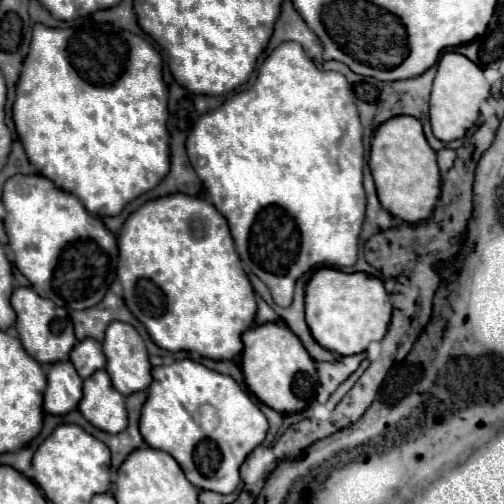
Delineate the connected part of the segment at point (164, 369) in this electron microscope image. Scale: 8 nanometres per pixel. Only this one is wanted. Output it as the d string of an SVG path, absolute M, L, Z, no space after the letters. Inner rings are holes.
M192 359L154 367L152 377L154 381L140 417L144 441L152 449L170 453L194 487L214 493L232 493L240 483L238 469L246 455L266 437L268 421L262 411L232 377L216 373ZM202 405L214 407L216 417L198 423Z

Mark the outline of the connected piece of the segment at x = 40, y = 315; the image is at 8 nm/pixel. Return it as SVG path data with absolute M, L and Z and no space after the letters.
M18 287L14 289L10 303L18 315L16 321L16 329L18 329L18 337L24 345L24 349L40 363L58 363L62 359L68 359L72 347L76 345L76 337L74 337L74 327L72 321L66 313L64 307L56 307L54 303L50 303L50 299L40 297L34 289L30 287Z

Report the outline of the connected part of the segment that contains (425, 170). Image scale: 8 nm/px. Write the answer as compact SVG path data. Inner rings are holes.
M400 115L382 123L372 139L368 165L384 209L406 223L428 219L440 195L440 171L436 165L436 153L428 145L418 119Z

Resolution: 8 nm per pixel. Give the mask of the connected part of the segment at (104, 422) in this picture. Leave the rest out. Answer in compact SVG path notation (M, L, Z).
M102 369L84 381L84 397L78 409L96 429L112 435L124 431L128 425L124 395L114 389L110 377Z

